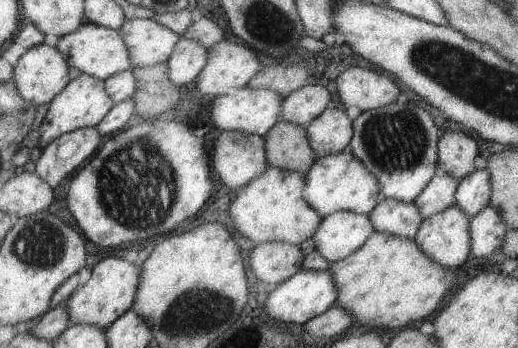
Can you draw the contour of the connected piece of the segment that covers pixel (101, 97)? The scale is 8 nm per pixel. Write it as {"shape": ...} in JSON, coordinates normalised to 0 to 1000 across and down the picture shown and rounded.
{"shape":[[[154,210],[95,293],[93,316],[73,362],[73,425],[81,431],[118,385],[141,371],[185,365],[201,330],[216,310],[218,287],[205,270],[201,239],[189,224]]]}

